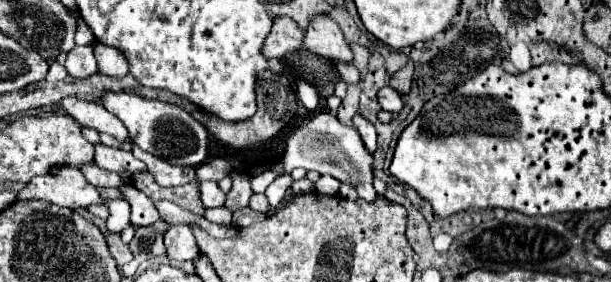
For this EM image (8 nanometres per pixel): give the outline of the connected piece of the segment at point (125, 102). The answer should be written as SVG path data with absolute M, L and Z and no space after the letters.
M110 93L104 95L102 105L116 115L128 129L130 139L144 151L174 163L174 165L192 165L202 163L208 151L208 131L192 119L190 113L186 113L178 105L162 103L162 101L150 101L138 95L128 95L128 93Z

